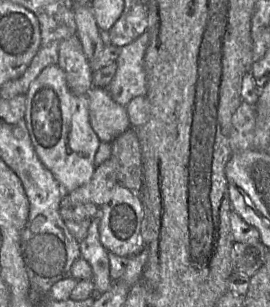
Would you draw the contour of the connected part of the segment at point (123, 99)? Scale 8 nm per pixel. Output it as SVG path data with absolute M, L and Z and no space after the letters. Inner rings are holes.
M145 31L137 39L120 48L115 75L108 86L112 100L126 107L135 97L146 96L147 80L144 55L149 44Z

